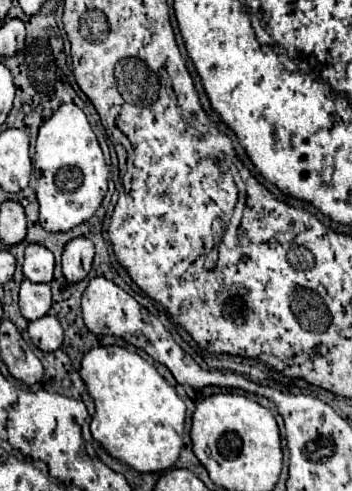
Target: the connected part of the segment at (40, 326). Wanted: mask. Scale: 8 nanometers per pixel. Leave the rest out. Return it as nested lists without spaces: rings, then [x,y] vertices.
[[[43,315],[41,319],[35,319],[29,323],[29,337],[33,339],[33,345],[41,351],[55,351],[61,347],[63,341],[63,329],[55,315]]]

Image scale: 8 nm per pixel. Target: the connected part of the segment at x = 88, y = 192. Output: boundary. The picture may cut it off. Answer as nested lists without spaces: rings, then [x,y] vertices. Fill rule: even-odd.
[[[63,103],[51,119],[39,127],[33,167],[39,181],[39,223],[47,231],[69,231],[85,223],[93,217],[107,193],[109,169],[103,151],[85,113],[75,103]]]

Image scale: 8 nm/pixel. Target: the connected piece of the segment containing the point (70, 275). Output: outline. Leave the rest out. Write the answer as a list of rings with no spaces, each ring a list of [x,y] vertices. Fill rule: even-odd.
[[[77,237],[67,243],[63,251],[63,275],[69,283],[77,283],[87,277],[93,263],[93,241]]]

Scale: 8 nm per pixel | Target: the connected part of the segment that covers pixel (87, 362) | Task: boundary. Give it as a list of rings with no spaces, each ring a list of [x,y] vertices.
[[[109,345],[109,347],[93,347],[81,361],[81,379],[87,385],[89,395],[95,401],[95,417],[91,421],[91,433],[93,439],[99,441],[105,451],[129,465],[131,469],[139,473],[155,473],[155,471],[165,471],[175,465],[179,459],[179,451],[183,447],[183,429],[185,429],[185,403],[183,399],[175,393],[175,389],[157,373],[149,361],[145,361],[141,355],[127,351],[119,345]]]

